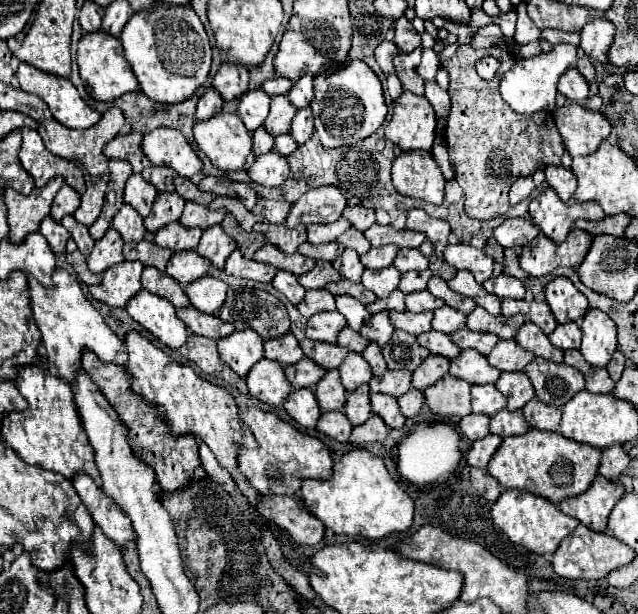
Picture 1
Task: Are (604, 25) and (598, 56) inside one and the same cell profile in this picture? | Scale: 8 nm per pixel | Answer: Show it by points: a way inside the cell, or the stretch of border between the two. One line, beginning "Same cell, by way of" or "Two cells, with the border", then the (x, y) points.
Same cell, by way of (600, 41)

